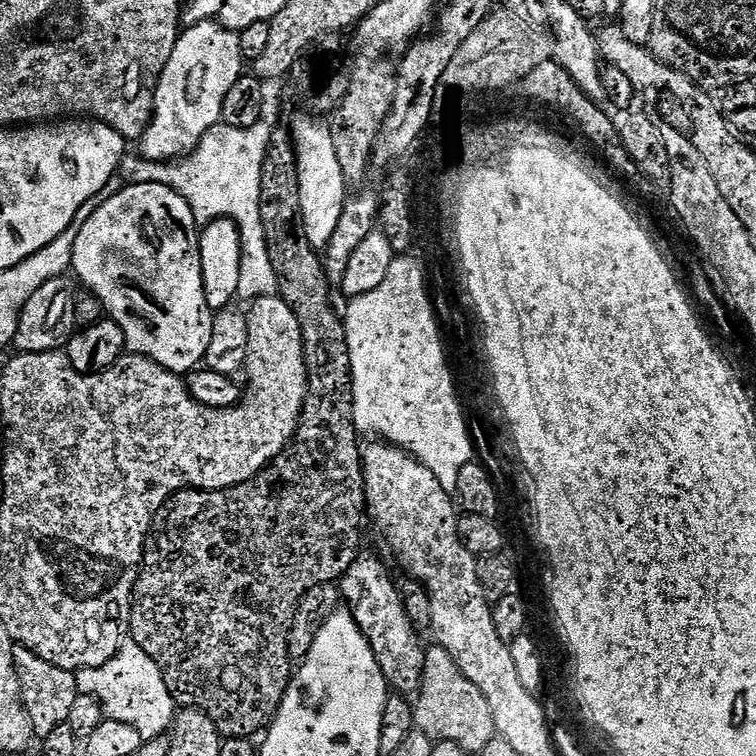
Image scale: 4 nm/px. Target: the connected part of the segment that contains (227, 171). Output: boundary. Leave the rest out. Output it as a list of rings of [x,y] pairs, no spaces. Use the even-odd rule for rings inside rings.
[[[223,122],[206,130],[202,134],[195,149],[187,156],[175,162],[161,162],[158,160],[146,160],[136,154],[125,155],[118,169],[119,179],[124,179],[128,184],[161,184],[172,188],[190,206],[193,221],[211,222],[214,220],[229,219],[238,225],[240,232],[240,291],[241,297],[255,298],[258,296],[274,296],[278,293],[278,282],[274,278],[273,267],[270,266],[270,258],[264,241],[264,231],[260,225],[258,211],[258,185],[262,179],[260,167],[264,164],[264,156],[269,148],[264,144],[264,132],[260,128],[252,127],[252,132],[232,132],[234,126],[226,126]]]

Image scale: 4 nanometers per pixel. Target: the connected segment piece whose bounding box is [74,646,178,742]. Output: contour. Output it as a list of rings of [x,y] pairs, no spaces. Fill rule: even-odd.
[[[121,647],[102,666],[80,669],[75,673],[74,680],[77,688],[75,691],[79,695],[99,700],[107,719],[138,730],[145,741],[155,741],[160,735],[163,737],[172,727],[178,705],[169,694],[160,667],[138,647]]]

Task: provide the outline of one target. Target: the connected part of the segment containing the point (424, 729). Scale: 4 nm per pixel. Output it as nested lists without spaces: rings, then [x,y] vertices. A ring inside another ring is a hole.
[[[454,666],[448,668],[431,668],[425,667],[422,672],[419,689],[415,693],[416,705],[410,708],[412,715],[412,723],[416,729],[424,736],[429,736],[429,741],[454,742],[465,753],[480,752],[487,746],[496,736],[496,727],[494,726],[494,718],[490,714],[490,706],[486,706],[486,700],[482,698],[482,692],[478,690],[478,686],[474,686],[474,682],[470,682],[463,676]]]

